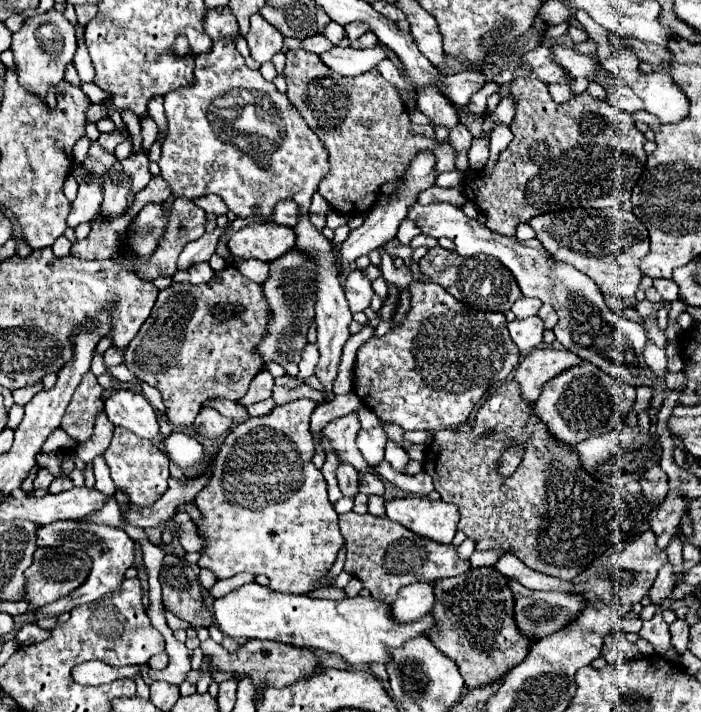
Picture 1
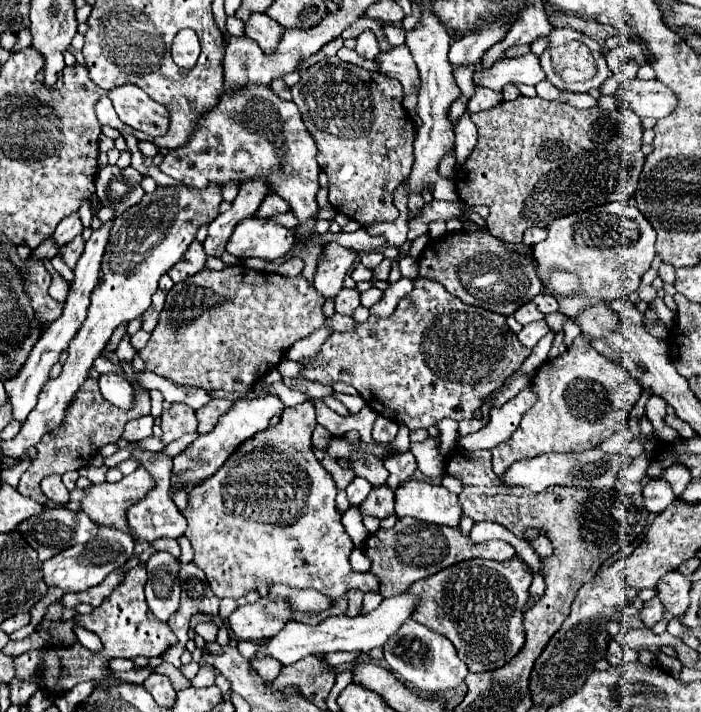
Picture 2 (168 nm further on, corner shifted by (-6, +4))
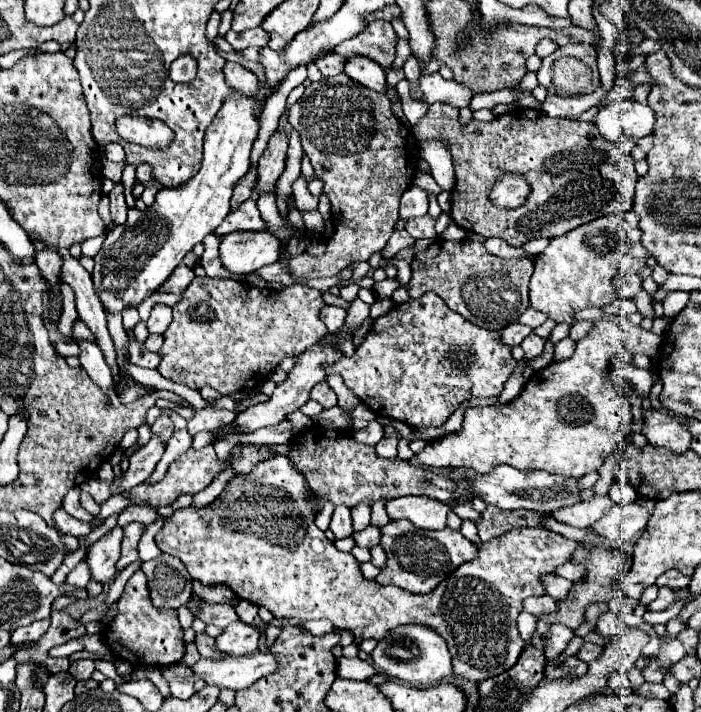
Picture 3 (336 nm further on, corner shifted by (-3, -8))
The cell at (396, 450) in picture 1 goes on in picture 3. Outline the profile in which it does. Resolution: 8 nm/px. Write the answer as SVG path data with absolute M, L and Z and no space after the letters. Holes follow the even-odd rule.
M425 292L423 298L397 304L391 312L377 318L355 354L351 358L343 356L337 364L327 366L325 370L327 374L341 374L345 386L353 390L377 416L395 418L411 428L419 428L443 426L459 404L469 398L499 396L517 364L519 362L511 356L511 348L499 344L499 332L467 324L457 312L451 312L439 296Z

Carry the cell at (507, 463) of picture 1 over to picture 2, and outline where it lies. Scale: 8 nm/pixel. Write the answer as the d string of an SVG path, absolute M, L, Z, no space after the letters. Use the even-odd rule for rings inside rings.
M578 336L562 356L546 360L538 368L534 390L538 402L524 414L514 436L498 444L498 448L492 448L492 464L498 478L508 472L510 464L520 460L546 452L584 452L602 444L626 424L630 410L642 394L638 382L624 368L610 364L610 360L586 344L582 336Z

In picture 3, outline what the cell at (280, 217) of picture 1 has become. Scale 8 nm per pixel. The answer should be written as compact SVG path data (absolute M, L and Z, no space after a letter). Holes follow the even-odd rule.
M253 198L245 200L237 210L231 210L227 218L221 222L219 228L215 228L215 236L225 236L235 230L265 230L265 222L257 210L257 204Z

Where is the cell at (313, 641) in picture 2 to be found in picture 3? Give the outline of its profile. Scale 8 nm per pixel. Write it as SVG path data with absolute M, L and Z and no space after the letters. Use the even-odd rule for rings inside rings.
M263 652L241 658L201 658L191 666L195 676L203 678L209 686L217 686L219 690L243 690L261 676L275 672L275 668L277 658Z

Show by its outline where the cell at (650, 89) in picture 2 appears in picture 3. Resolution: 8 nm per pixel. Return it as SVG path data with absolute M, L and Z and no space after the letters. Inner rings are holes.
M621 100L603 106L597 112L593 124L609 142L619 142L621 138L639 140L653 132L655 112L637 100Z

